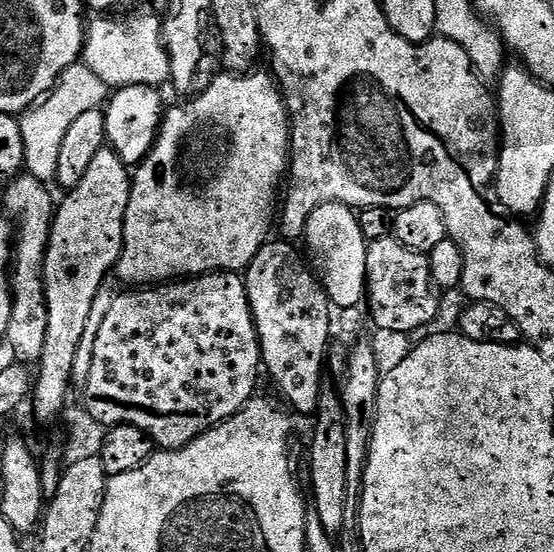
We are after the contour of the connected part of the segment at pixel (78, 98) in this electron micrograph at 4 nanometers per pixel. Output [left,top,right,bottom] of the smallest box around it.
[20,62,109,182]

